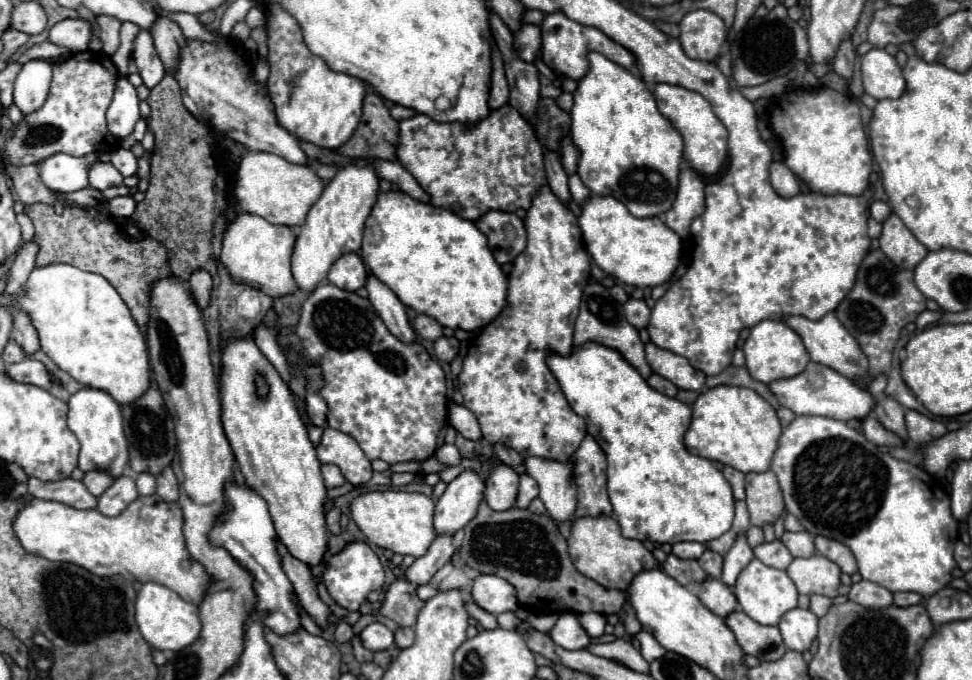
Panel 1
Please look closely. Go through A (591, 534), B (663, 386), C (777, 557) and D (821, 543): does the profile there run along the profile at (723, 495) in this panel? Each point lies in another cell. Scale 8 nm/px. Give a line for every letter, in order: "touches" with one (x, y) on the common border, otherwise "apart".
A: touches (622, 533)
B: touches (658, 390)
C: apart
D: apart

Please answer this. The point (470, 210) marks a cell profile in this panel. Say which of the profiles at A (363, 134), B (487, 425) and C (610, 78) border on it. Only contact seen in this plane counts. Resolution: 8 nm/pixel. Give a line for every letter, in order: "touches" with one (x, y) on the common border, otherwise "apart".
A: touches (398, 142)
B: touches (536, 195)
C: touches (570, 124)

